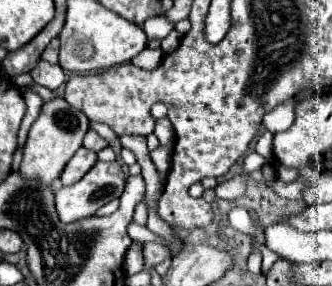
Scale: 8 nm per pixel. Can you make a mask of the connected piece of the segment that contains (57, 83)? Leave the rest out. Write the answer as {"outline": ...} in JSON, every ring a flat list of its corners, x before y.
{"outline":[[44,60,38,62,38,68,34,68,34,72,30,72,34,82,44,86,44,88,50,88,50,90,58,90,62,84,64,84,64,72,60,66,54,66,54,64,46,64]]}

